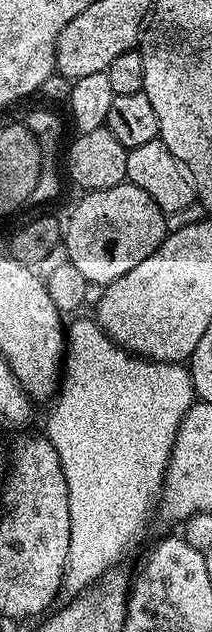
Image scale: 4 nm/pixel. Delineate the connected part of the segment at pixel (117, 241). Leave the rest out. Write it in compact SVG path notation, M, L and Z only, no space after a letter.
M125 180L114 188L90 190L83 197L73 208L68 222L66 218L66 225L62 230L62 245L68 251L68 261L74 264L74 268L78 268L78 272L82 272L82 276L86 276L93 287L103 288L118 280L118 276L126 276L130 268L142 264L146 256L154 253L170 233L169 219L164 210L158 208L158 204L154 204L154 200L150 200L150 196L146 196L146 192L142 192L142 188L138 188L133 182Z

